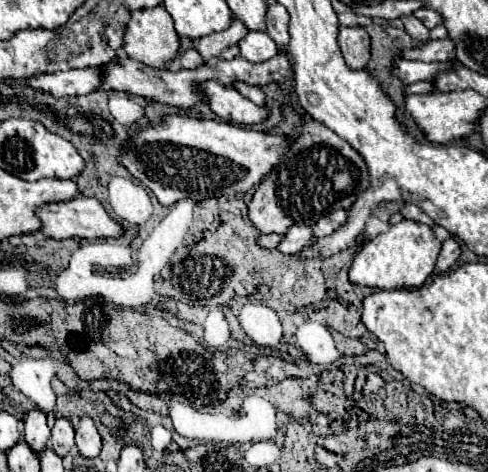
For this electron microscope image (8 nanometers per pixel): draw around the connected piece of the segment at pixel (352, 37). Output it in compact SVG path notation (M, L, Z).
M339 27L339 47L351 69L367 67L371 39L363 27Z

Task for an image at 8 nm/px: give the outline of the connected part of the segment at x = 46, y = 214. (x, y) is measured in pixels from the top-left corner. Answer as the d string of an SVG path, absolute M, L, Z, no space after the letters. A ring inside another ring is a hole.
M77 195L69 201L59 201L59 203L45 203L39 207L39 211L35 211L35 215L41 219L41 233L45 237L51 237L51 239L69 239L69 237L75 237L75 239L101 239L101 237L119 237L123 233L121 225L117 221L113 221L103 205L93 199L93 197L83 197L83 195Z

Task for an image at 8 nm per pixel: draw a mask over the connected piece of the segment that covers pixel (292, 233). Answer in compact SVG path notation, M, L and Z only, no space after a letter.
M293 225L285 239L279 243L279 251L281 253L301 253L305 247L311 247L315 241L315 235L313 235L313 229L307 227L307 225Z

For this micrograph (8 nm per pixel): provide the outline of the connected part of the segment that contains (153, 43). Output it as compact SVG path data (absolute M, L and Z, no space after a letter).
M163 5L131 13L125 27L123 49L131 59L157 69L165 67L177 55L179 37Z

